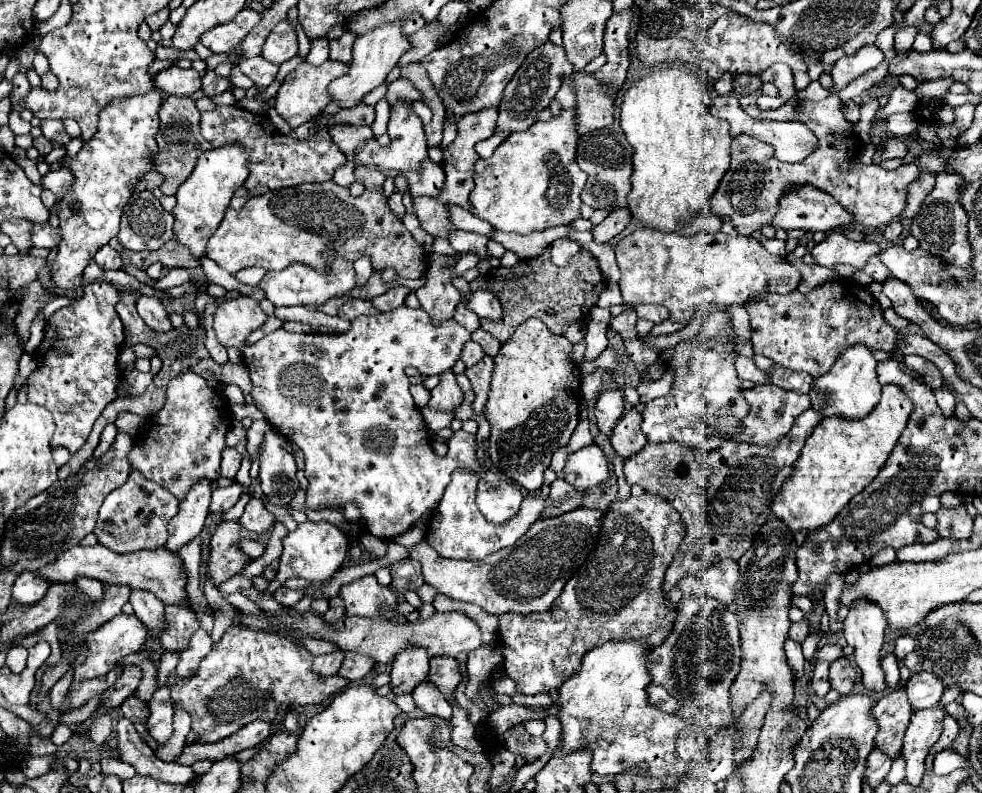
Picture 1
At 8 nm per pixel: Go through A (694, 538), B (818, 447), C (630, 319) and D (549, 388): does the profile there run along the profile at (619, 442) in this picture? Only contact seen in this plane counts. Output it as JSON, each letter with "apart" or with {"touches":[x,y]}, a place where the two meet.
{"A":{"touches":[637,452]},"B":"apart","C":"apart","D":"apart"}

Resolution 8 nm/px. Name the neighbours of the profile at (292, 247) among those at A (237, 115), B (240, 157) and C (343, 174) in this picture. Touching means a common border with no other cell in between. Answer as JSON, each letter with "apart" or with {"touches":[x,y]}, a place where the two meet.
{"A":{"touches":[277,190]},"B":{"touches":[215,230]},"C":{"touches":[339,184]}}

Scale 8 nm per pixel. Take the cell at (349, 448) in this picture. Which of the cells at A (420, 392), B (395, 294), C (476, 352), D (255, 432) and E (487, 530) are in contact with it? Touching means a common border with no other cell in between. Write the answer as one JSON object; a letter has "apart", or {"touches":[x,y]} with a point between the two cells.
{"A":{"touches":[412,397]},"B":{"touches":[392,310]},"C":{"touches":[463,347]},"D":{"touches":[268,421]},"E":{"touches":[449,482]}}

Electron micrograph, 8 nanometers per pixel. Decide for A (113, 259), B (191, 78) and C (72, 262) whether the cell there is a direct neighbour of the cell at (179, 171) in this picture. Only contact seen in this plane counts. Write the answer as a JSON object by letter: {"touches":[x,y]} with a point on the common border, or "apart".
{"A":"apart","B":{"touches":[178,95]},"C":{"touches":[156,132]}}

